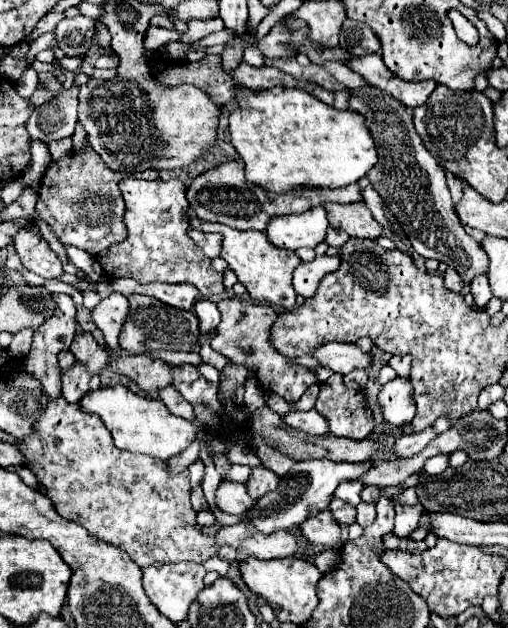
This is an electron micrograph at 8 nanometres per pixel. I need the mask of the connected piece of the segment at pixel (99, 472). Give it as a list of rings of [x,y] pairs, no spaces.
[[[63,397],[51,399],[45,413],[33,423],[33,433],[17,441],[19,441],[17,449],[25,459],[23,465],[31,469],[33,475],[37,477],[37,491],[45,493],[55,503],[57,513],[63,519],[85,527],[91,537],[123,549],[139,567],[151,563],[179,563],[179,561],[205,563],[207,559],[215,557],[219,549],[225,545],[237,551],[247,551],[249,555],[265,561],[303,553],[299,543],[293,539],[291,531],[277,529],[269,535],[263,535],[251,525],[251,521],[241,521],[231,527],[221,527],[215,535],[205,535],[203,529],[197,525],[197,511],[191,505],[191,481],[185,473],[171,475],[167,471],[169,461],[157,457],[139,457],[135,453],[117,449],[113,445],[111,433],[107,433],[105,425],[97,417],[83,413],[79,405],[67,403]]]

